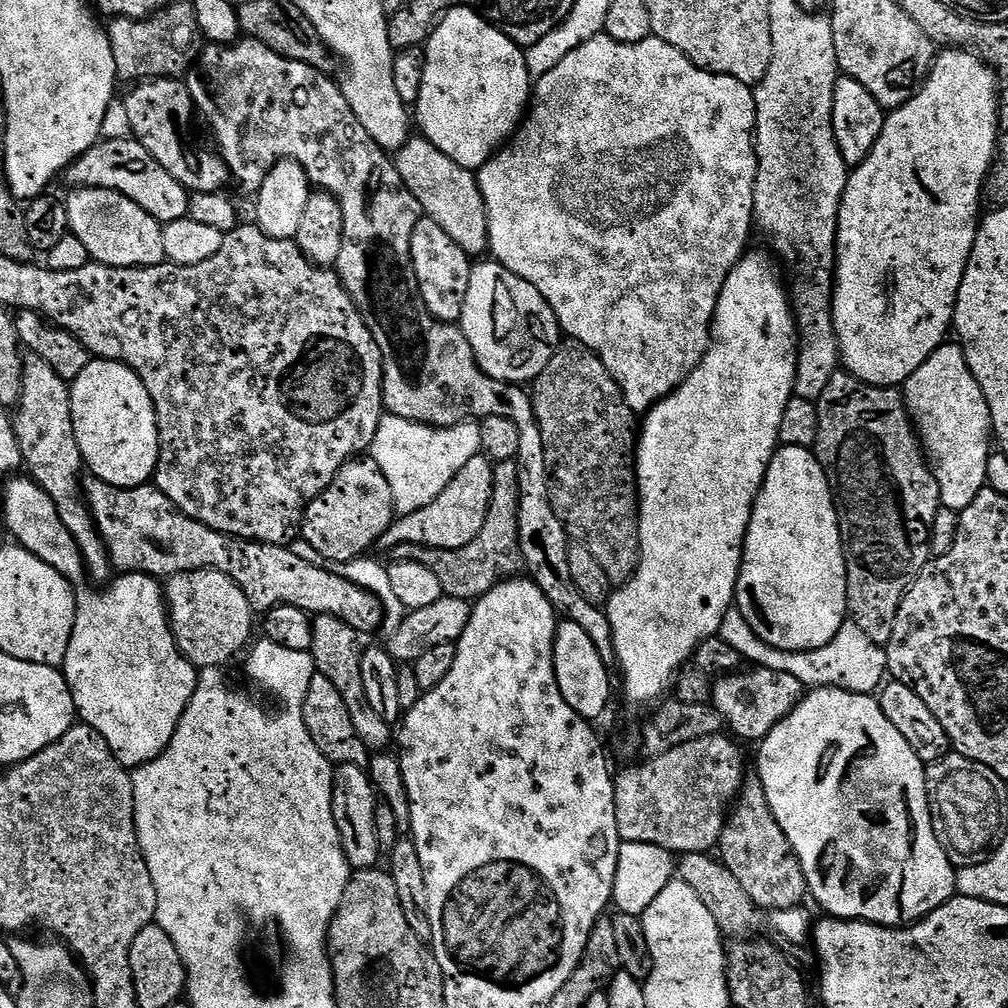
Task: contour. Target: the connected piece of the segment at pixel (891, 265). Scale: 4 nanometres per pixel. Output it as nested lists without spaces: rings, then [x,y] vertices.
[[[949,47],[935,57],[932,69],[924,79],[923,85],[915,96],[911,96],[900,108],[893,108],[885,115],[882,134],[870,150],[866,162],[851,169],[846,190],[842,194],[842,202],[838,210],[838,234],[836,235],[836,270],[832,289],[832,317],[836,341],[840,347],[840,359],[843,367],[851,376],[862,382],[873,384],[879,388],[902,386],[938,350],[938,346],[949,339],[952,319],[958,298],[958,286],[962,286],[962,274],[966,274],[966,266],[970,254],[974,250],[976,230],[982,219],[980,204],[984,194],[984,179],[992,165],[992,155],[996,153],[996,138],[1000,126],[1000,101],[998,99],[998,77],[983,60],[974,52],[963,48]]]

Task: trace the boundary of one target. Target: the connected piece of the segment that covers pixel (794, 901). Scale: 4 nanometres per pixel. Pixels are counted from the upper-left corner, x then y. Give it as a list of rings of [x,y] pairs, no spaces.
[[[752,774],[745,779],[734,807],[727,813],[718,856],[760,909],[786,910],[805,903],[808,896],[806,874],[802,874],[802,866],[786,834],[782,834],[782,826],[778,826],[770,802],[766,802],[766,790],[759,775]]]

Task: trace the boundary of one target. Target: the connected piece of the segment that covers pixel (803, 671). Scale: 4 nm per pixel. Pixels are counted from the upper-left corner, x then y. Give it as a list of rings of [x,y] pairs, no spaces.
[[[733,606],[726,610],[726,618],[722,618],[722,626],[718,633],[724,641],[749,665],[769,668],[770,670],[782,670],[782,674],[791,674],[798,678],[809,689],[814,688],[841,688],[851,692],[875,693],[877,689],[885,683],[886,673],[888,671],[888,654],[881,645],[870,642],[862,630],[851,622],[845,622],[842,630],[826,646],[818,650],[809,652],[787,652],[778,650],[750,630],[750,622],[742,618],[739,610]]]

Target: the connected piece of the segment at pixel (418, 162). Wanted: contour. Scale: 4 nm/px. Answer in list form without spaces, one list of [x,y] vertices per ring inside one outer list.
[[[413,135],[398,149],[394,163],[404,185],[418,198],[421,213],[429,216],[466,254],[473,258],[489,251],[488,247],[488,215],[486,202],[482,198],[480,181],[471,167],[454,162],[454,158],[446,158],[438,146],[434,146],[423,135]]]

